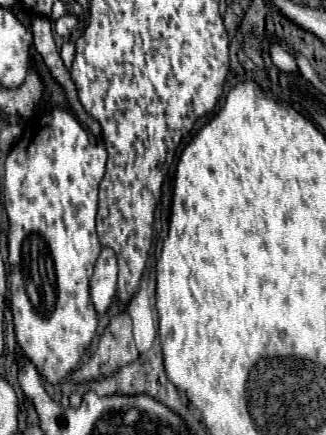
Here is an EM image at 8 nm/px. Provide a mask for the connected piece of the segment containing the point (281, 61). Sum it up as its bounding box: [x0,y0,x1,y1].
[269,45,299,73]

